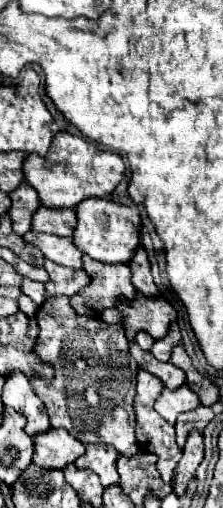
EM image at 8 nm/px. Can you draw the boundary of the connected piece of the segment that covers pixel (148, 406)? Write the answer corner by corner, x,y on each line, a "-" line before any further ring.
139,370
139,394
135,396
135,414
137,414
137,442
139,442
139,448
143,452
153,452
159,456
159,462
157,462
157,468
159,468
159,474
165,482
171,482
173,478
173,472
175,472
175,466
177,462
181,460
181,450
177,448
175,444
175,430
171,424
167,424
167,420
163,420
155,410
153,410
153,404
155,400
159,398
159,392
163,388
163,382
157,378
157,376
151,376
151,372
143,372

